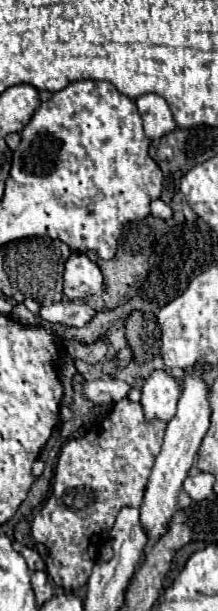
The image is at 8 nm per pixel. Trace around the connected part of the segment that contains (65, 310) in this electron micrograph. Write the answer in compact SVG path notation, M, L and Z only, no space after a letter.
M62 299L58 303L52 303L50 307L42 307L40 315L50 323L66 323L70 327L84 327L92 317L94 309L84 301L70 301Z

